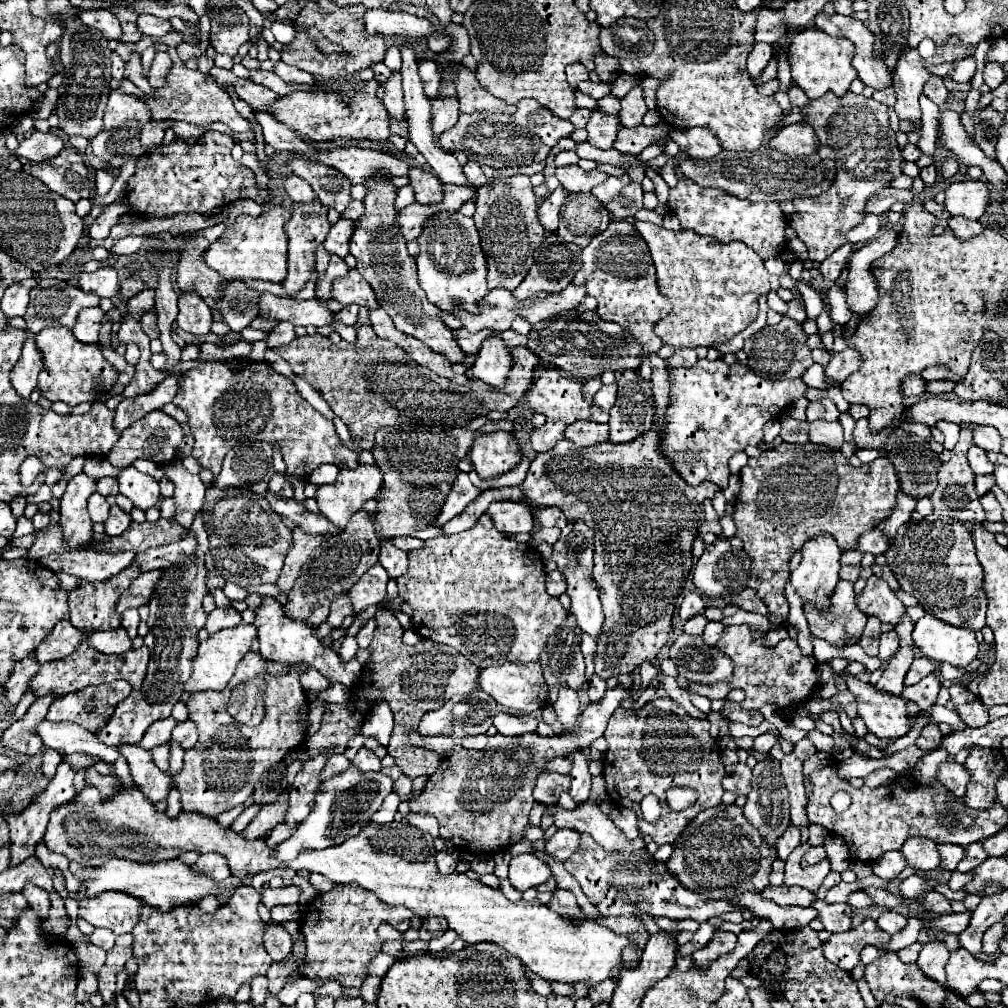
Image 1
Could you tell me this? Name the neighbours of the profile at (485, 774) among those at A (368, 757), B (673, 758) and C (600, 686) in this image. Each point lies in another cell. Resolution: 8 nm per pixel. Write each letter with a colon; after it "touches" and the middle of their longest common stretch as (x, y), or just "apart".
A: apart
B: touches (608, 720)
C: touches (600, 700)

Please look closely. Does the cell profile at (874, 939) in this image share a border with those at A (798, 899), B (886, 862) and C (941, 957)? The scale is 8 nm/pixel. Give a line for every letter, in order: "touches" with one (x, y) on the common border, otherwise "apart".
A: apart
B: apart
C: apart

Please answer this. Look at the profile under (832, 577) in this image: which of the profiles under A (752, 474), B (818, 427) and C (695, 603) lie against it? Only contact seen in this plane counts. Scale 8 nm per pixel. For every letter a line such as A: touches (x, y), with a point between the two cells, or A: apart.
A: touches (828, 533)
B: apart
C: apart

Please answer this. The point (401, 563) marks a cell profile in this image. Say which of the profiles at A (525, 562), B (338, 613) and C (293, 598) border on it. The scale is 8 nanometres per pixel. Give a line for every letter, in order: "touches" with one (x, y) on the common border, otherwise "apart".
A: touches (407, 566)
B: apart
C: touches (379, 552)

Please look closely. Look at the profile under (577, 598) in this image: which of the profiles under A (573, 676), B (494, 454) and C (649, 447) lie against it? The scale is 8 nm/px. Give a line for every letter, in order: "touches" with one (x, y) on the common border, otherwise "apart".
A: touches (576, 620)
B: apart
C: touches (592, 569)

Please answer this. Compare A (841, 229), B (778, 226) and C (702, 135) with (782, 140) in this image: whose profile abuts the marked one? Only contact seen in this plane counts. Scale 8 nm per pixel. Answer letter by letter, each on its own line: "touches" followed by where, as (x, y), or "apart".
A: touches (814, 133)
B: apart
C: apart

